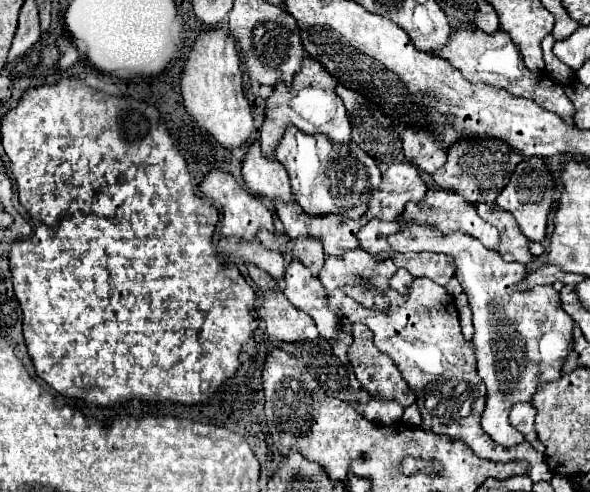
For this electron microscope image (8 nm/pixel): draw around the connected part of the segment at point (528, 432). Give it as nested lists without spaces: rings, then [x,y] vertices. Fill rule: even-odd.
[[[518,403],[510,411],[512,427],[518,429],[536,451],[544,453],[544,445],[538,441],[536,431],[534,431],[534,417],[536,417],[536,409],[532,407],[532,403]]]

